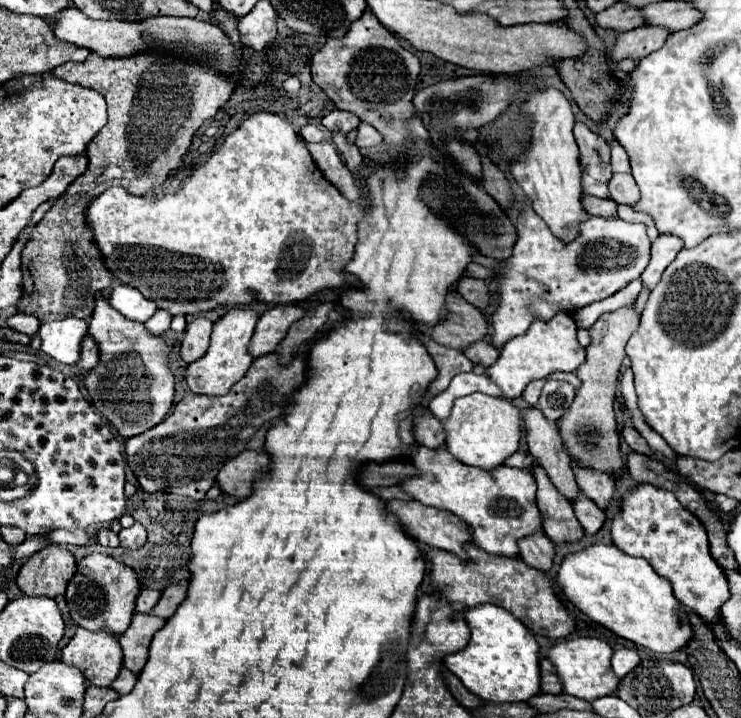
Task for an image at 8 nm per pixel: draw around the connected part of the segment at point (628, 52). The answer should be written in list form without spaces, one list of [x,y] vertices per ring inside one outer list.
[[[640,26],[636,30],[628,30],[616,36],[614,48],[612,48],[612,60],[640,60],[654,50],[662,48],[662,44],[668,38],[668,30],[660,26]]]

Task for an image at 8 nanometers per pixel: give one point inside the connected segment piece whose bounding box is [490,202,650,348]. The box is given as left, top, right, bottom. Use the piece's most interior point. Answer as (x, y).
(545, 275)

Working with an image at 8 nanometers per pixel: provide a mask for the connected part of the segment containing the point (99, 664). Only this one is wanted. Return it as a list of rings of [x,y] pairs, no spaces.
[[[78,628],[76,634],[72,636],[72,640],[62,648],[62,662],[68,666],[76,666],[84,672],[86,680],[90,680],[96,686],[110,686],[120,668],[122,668],[122,650],[120,650],[120,642],[118,636],[108,632],[108,630],[86,630],[86,628]]]

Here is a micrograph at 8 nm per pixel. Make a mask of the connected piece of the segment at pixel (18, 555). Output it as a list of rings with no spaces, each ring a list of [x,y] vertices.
[[[26,538],[20,546],[16,546],[16,548],[12,550],[12,560],[28,558],[28,556],[32,556],[36,550],[44,548],[46,544],[48,544],[48,540],[44,540],[44,538]]]

